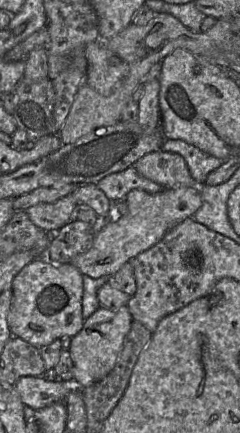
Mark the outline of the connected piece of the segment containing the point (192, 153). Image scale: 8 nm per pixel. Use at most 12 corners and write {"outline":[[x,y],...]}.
{"outline":[[165,138],[161,151],[181,155],[199,186],[224,160],[179,139]]}

